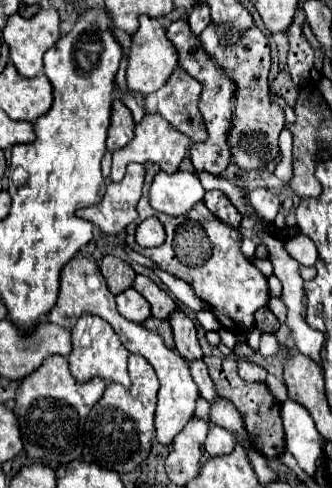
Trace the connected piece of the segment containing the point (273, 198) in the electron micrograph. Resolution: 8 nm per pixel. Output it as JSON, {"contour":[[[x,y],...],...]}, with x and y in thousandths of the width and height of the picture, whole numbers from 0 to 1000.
{"contour":[[[762,387],[750,395],[756,424],[810,457],[822,457],[834,432],[840,432],[840,404],[804,387]]]}

